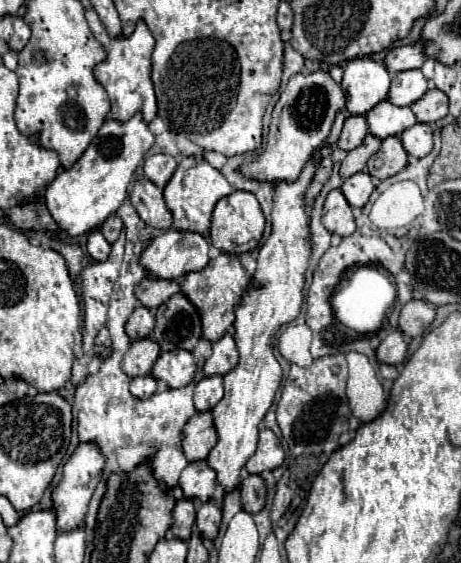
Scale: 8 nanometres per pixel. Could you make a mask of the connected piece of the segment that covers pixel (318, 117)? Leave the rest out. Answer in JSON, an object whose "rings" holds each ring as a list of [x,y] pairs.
{"rings":[[[317,69],[313,73],[297,73],[285,85],[269,125],[265,153],[259,159],[243,163],[241,171],[253,179],[265,181],[295,181],[307,159],[321,147],[333,127],[335,115],[345,109],[345,93],[331,79],[329,71]]]}

